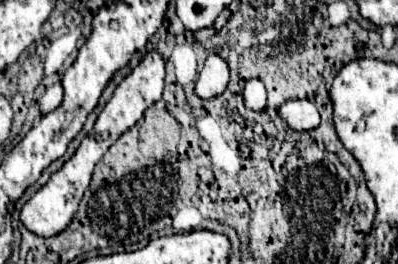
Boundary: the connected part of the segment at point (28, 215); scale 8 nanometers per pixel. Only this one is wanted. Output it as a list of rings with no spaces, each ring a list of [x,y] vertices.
[[[148,52],[144,56],[144,60],[132,70],[130,76],[126,76],[120,86],[116,88],[116,92],[112,94],[110,102],[104,106],[102,114],[98,116],[94,130],[88,134],[88,138],[82,140],[80,148],[76,150],[76,154],[58,170],[52,174],[52,178],[48,180],[46,186],[42,186],[22,208],[20,212],[20,220],[22,224],[34,232],[36,236],[58,236],[60,232],[64,232],[64,228],[68,228],[68,224],[74,220],[76,216],[76,208],[80,206],[80,200],[90,184],[92,178],[92,170],[96,166],[96,162],[106,154],[106,150],[128,130],[132,128],[144,114],[146,108],[150,108],[154,102],[158,102],[162,98],[162,90],[164,90],[164,78],[166,78],[166,68],[164,68],[164,58],[158,52]]]

